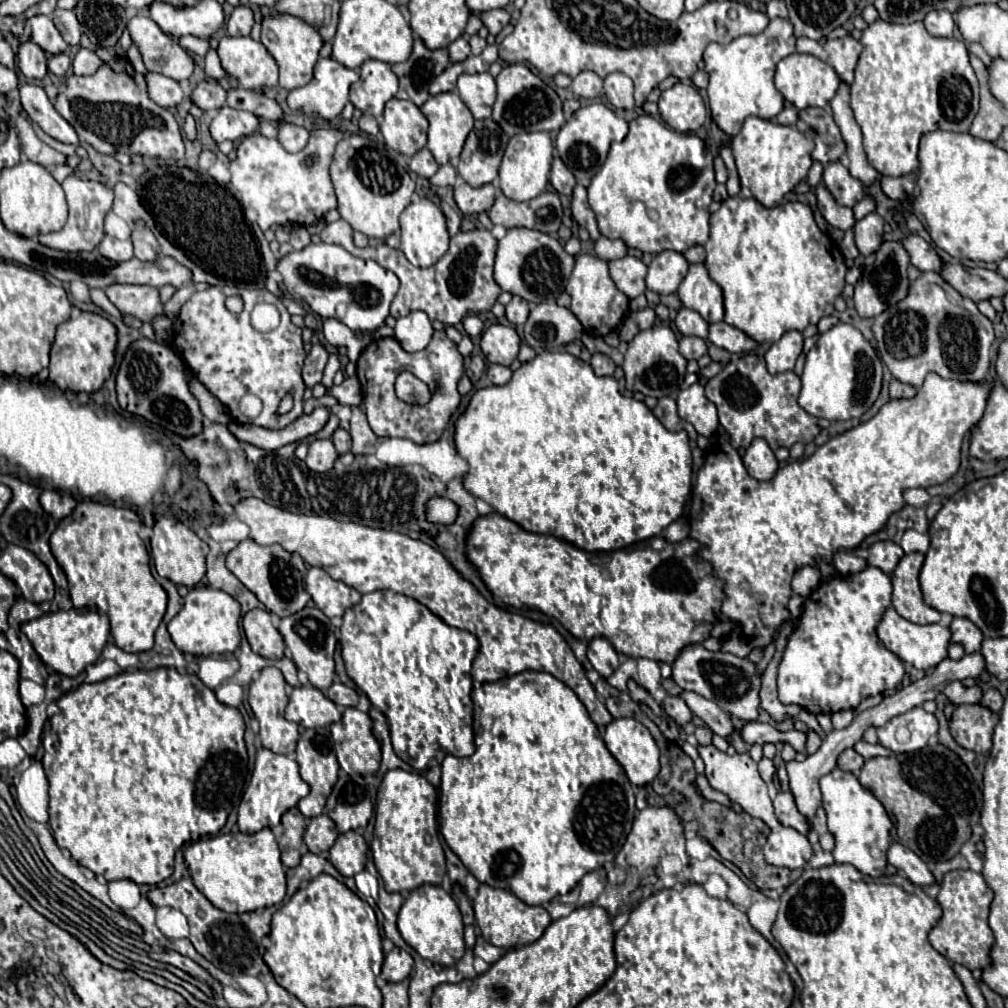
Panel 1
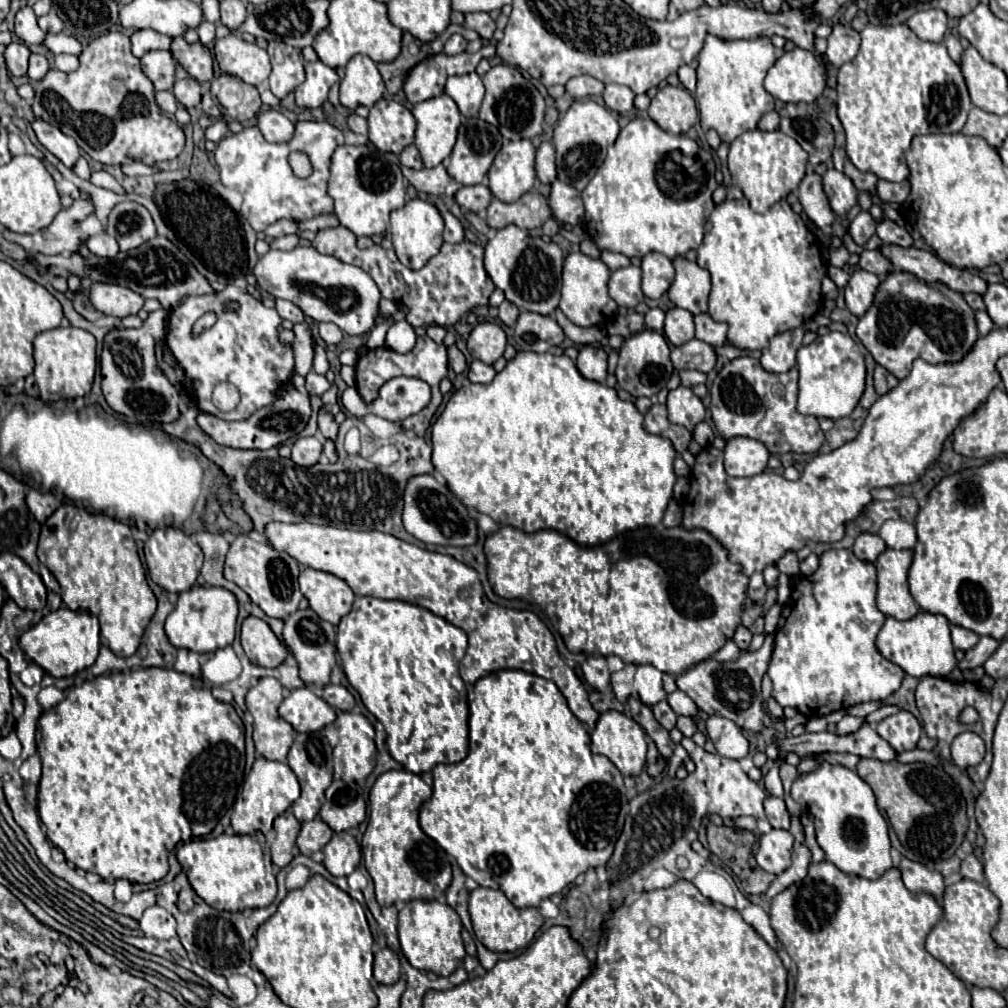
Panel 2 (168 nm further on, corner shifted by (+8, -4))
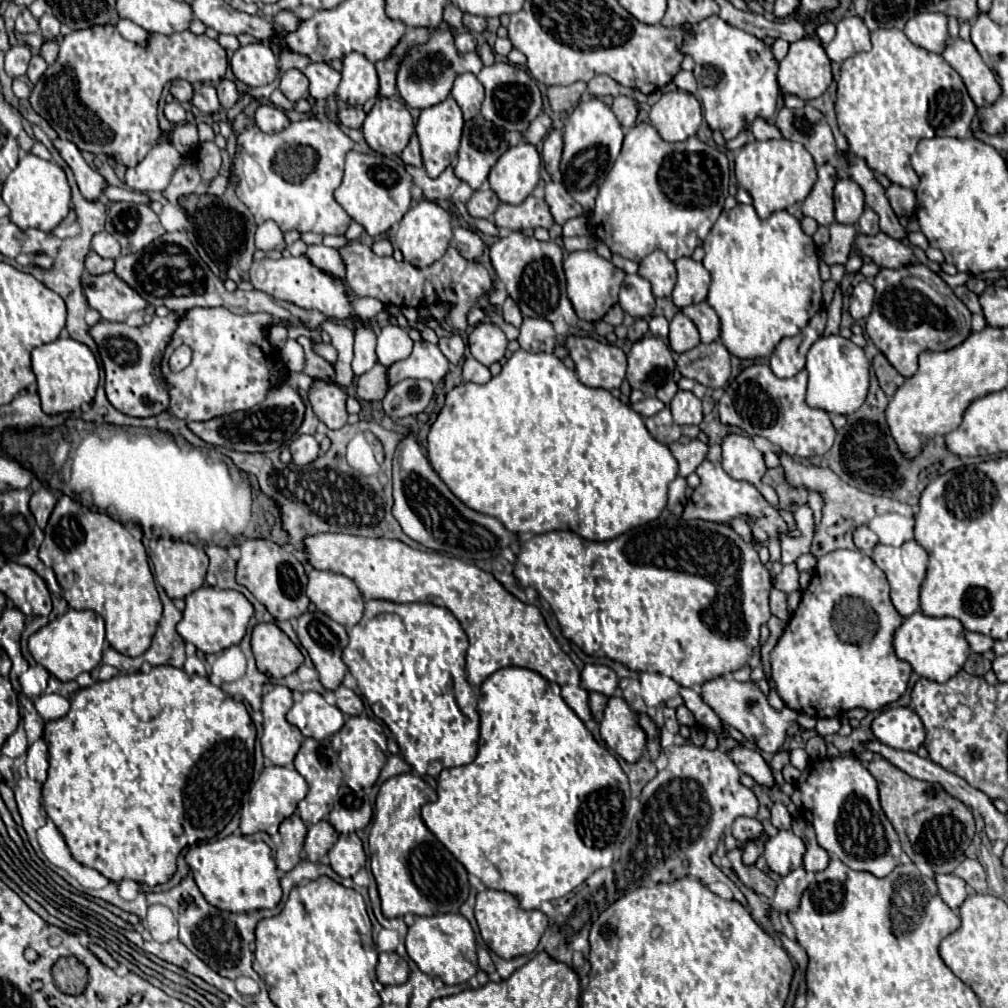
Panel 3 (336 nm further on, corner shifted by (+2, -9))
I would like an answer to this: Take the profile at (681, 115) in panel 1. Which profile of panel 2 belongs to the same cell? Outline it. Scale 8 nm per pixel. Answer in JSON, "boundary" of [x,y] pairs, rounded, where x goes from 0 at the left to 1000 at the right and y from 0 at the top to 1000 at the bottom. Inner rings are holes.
{"boundary":[[[658,86],[644,104],[644,116],[662,132],[682,132],[693,118],[689,100],[680,86]]]}

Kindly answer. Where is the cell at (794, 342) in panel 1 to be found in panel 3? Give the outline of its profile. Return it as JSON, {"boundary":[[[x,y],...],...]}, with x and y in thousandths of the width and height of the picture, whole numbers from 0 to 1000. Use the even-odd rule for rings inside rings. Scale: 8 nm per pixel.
{"boundary":[[[803,321],[799,329],[787,333],[787,335],[777,335],[769,349],[765,351],[765,367],[773,375],[785,375],[799,363],[799,351],[805,345],[805,341],[814,333],[814,325],[809,325],[811,321]]]}

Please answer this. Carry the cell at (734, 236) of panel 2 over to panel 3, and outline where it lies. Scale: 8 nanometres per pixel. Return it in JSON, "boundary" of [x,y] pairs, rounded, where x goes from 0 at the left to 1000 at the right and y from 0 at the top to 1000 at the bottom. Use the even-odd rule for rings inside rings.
{"boundary":[[[739,202],[717,208],[699,236],[697,248],[697,264],[705,270],[701,302],[715,317],[715,339],[731,355],[763,355],[775,335],[791,333],[816,306],[811,244],[807,236],[795,228],[795,220],[781,208],[771,208],[759,218],[751,214],[747,204]]]}

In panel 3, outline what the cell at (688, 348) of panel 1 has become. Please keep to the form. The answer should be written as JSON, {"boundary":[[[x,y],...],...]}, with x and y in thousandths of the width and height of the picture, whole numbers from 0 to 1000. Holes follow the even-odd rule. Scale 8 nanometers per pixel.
{"boundary":[[[715,339],[693,341],[674,353],[672,367],[701,385],[715,385],[725,371],[723,349]]]}

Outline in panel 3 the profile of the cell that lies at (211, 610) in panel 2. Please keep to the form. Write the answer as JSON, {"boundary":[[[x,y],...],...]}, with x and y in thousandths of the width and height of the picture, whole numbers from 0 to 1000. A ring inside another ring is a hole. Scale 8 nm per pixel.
{"boundary":[[[201,581],[184,593],[186,601],[182,613],[176,619],[176,627],[184,637],[193,639],[201,649],[215,649],[231,639],[237,639],[243,631],[247,613],[251,611],[249,597],[235,585],[219,585],[215,581]]]}

